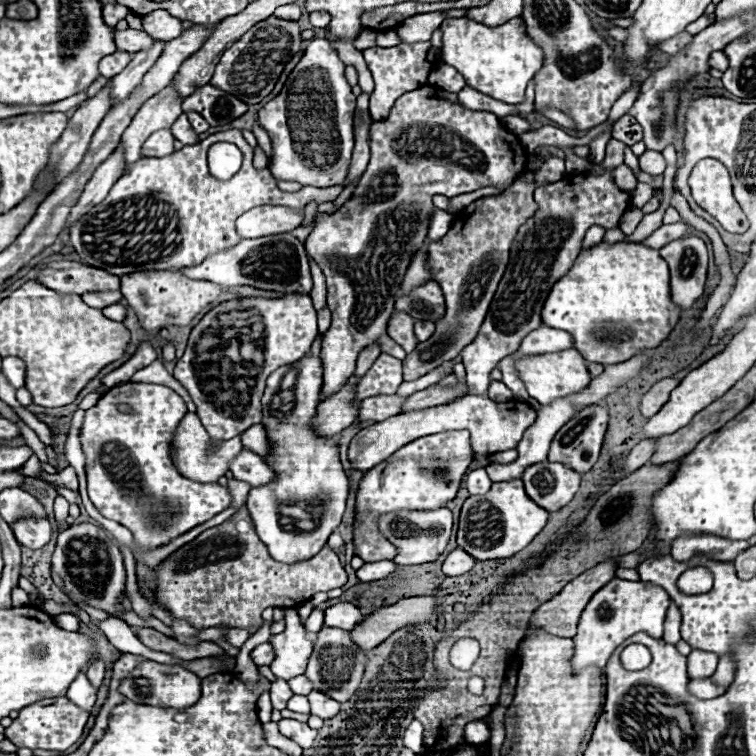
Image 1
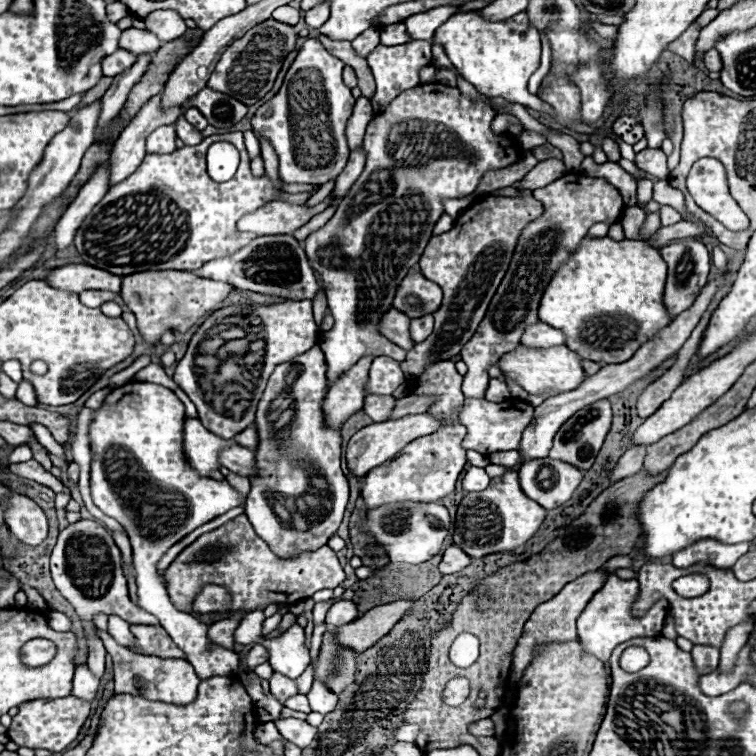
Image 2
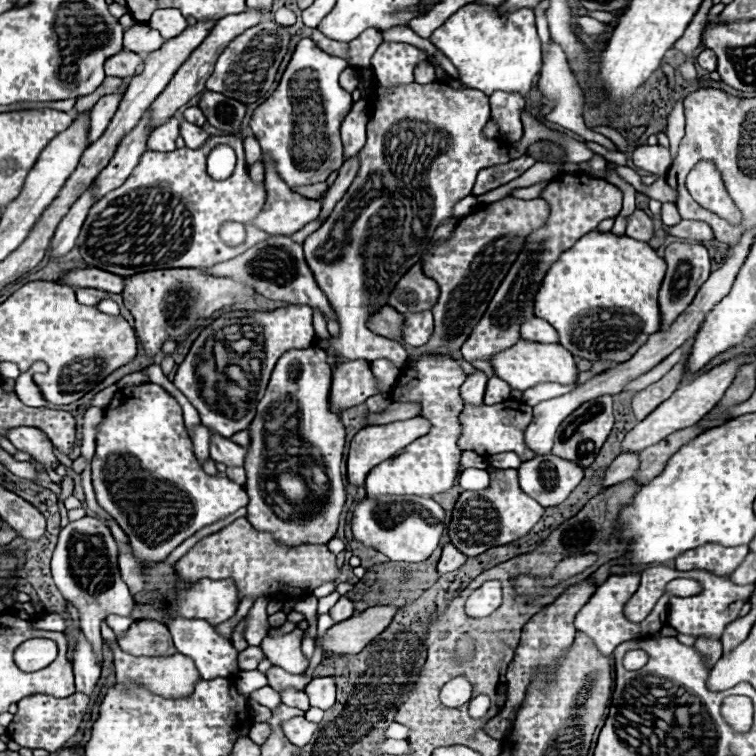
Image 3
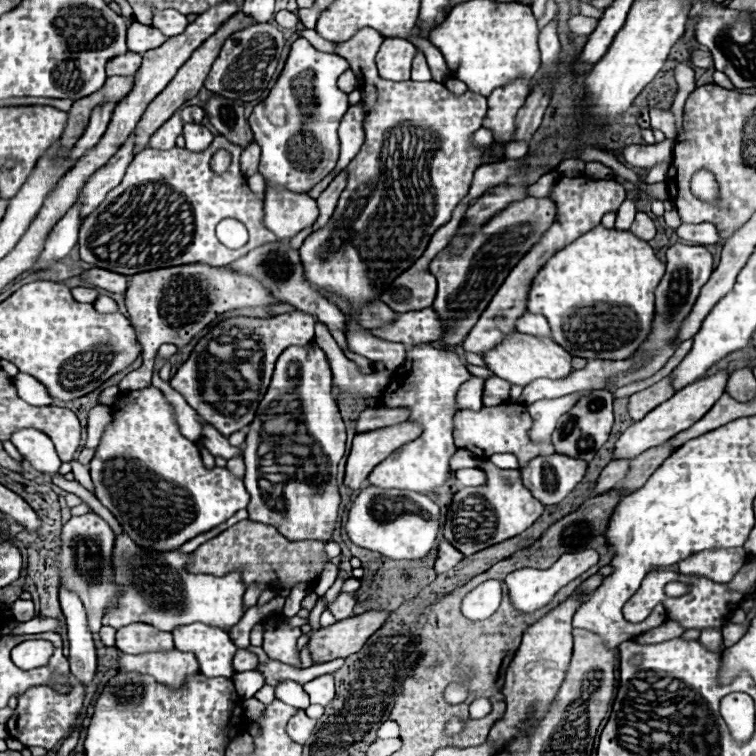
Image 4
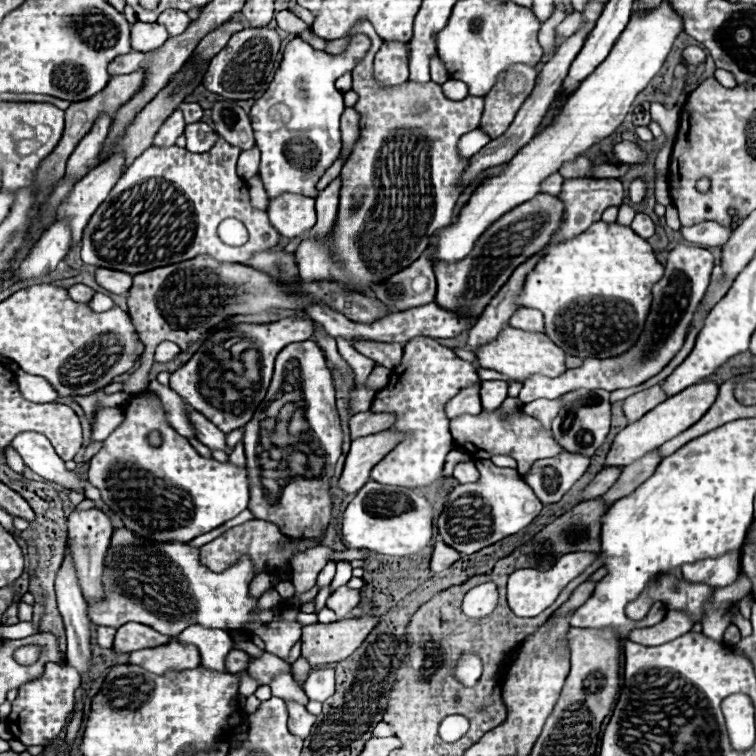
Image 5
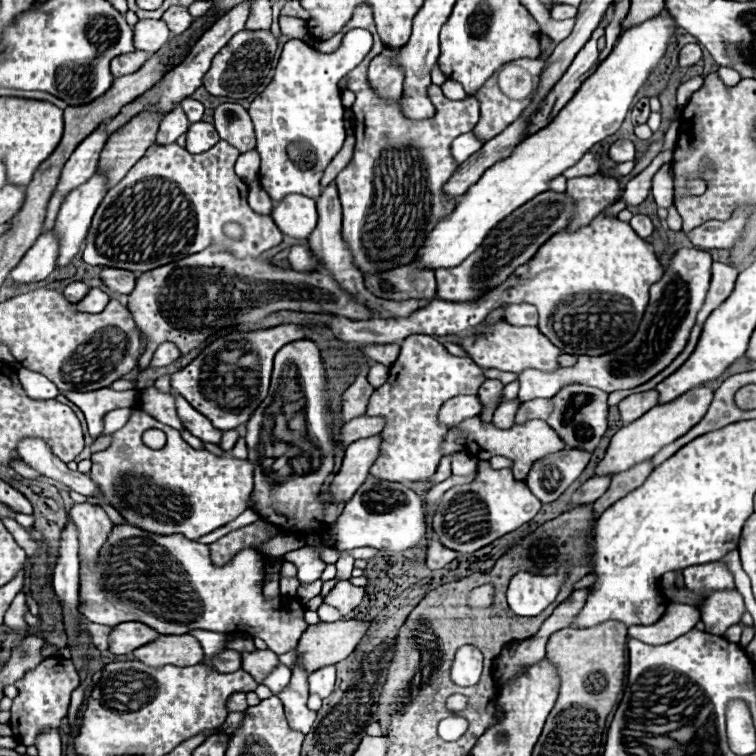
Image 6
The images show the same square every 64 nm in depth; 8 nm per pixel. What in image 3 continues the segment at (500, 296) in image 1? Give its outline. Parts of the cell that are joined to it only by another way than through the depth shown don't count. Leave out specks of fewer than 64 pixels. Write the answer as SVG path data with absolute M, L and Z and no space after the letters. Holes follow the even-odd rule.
M562 174L546 186L540 198L544 198L550 204L550 218L542 228L528 236L522 252L518 254L518 260L512 264L504 282L496 290L486 314L480 318L478 326L474 326L470 338L462 344L462 356L468 362L476 358L490 360L490 356L498 350L516 344L520 338L520 324L534 316L534 294L546 270L558 260L558 256L564 250L572 248L578 238L592 232L604 218L614 218L622 208L620 188L604 179L588 178L586 174ZM474 372L474 374L470 374L468 378L466 378L466 382L462 384L462 400L464 400L464 404L472 404L472 406L478 406L478 404L482 404L482 394L484 394L484 390L486 390L486 374L484 372Z

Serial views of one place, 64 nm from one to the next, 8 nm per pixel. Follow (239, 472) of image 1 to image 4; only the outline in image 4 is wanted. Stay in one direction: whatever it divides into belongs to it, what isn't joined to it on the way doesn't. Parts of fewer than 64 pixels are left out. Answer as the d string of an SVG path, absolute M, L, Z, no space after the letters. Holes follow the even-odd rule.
M200 420L202 422L202 442L204 446L214 454L214 456L222 456L226 460L238 456L238 448L236 446L230 446L228 438L218 434L218 430L214 430L214 426L210 426L208 422Z

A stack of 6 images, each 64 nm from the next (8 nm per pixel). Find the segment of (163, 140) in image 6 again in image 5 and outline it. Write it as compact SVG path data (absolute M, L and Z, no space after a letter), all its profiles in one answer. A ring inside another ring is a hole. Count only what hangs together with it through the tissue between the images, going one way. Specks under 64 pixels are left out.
M174 110L174 114L170 114L170 118L162 124L158 134L154 136L154 146L174 146L176 138L184 134L184 128L186 122L182 118L182 110Z

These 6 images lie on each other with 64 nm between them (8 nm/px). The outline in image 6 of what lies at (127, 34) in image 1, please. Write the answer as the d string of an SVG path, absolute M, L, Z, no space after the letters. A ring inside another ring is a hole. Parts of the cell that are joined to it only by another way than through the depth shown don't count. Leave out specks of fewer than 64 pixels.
M140 20L134 26L134 46L144 52L158 52L172 38L166 22L162 20Z

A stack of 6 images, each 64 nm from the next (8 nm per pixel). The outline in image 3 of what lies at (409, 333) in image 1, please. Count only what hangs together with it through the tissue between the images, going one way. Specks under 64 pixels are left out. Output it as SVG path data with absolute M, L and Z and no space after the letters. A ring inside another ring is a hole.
M382 306L382 310L376 310L376 312L368 318L366 326L368 326L372 332L384 336L384 338L390 338L390 340L398 340L398 342L400 342L402 322L404 322L404 316L402 316L400 312L396 312L396 310L390 308L390 306Z

